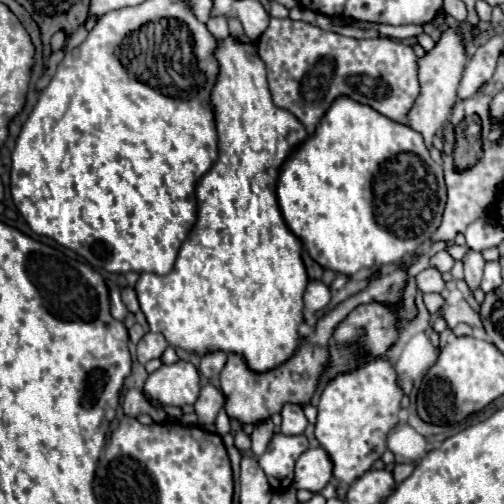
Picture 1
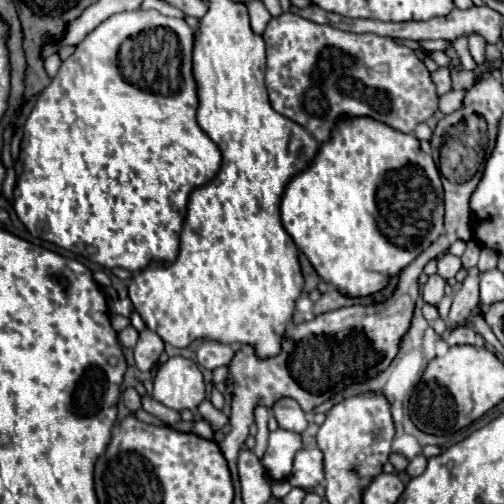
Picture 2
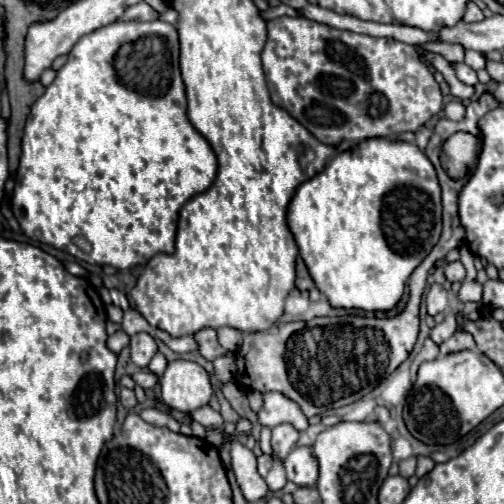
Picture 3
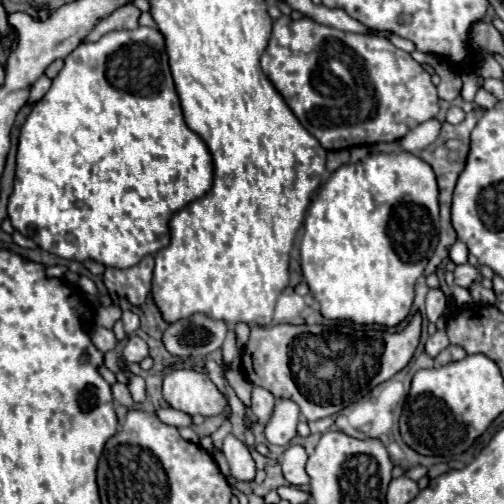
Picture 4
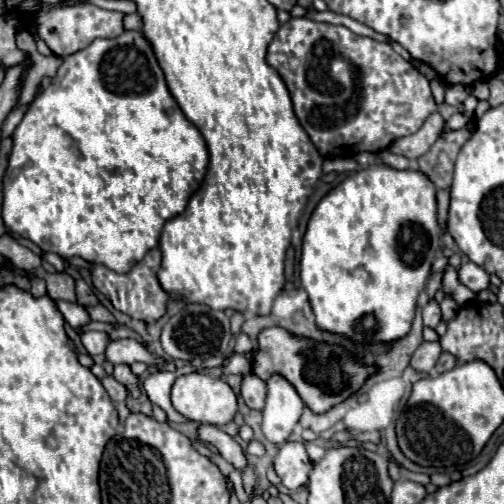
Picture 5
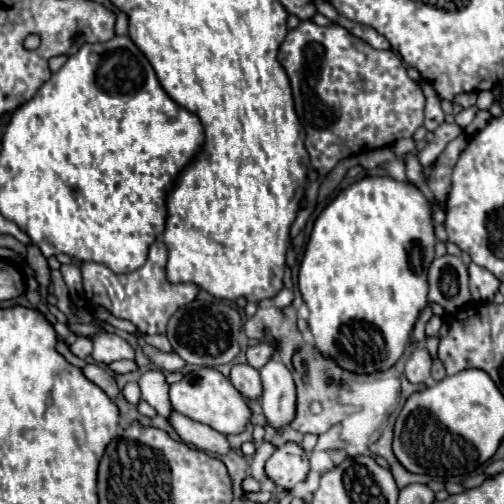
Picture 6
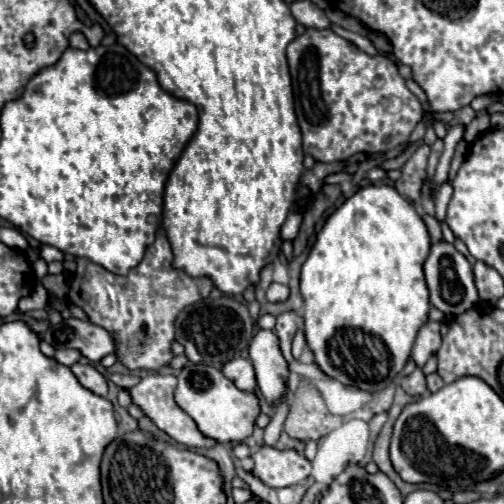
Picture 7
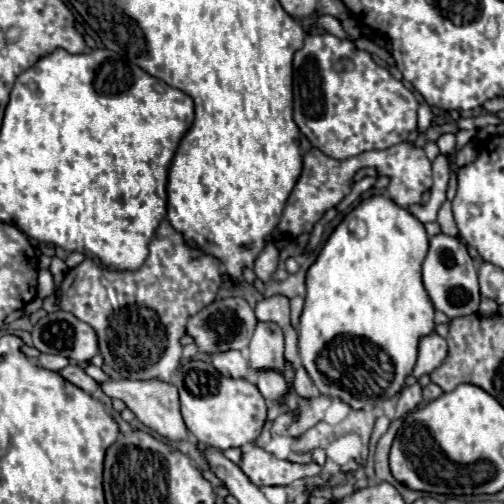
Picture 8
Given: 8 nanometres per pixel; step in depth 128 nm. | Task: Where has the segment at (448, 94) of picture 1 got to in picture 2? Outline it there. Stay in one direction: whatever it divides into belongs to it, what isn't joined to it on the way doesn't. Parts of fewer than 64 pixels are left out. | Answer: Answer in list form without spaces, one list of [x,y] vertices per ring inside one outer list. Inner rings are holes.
[[[440,68],[438,72],[432,74],[432,80],[436,84],[436,90],[438,90],[438,96],[450,92],[450,70],[448,68]]]

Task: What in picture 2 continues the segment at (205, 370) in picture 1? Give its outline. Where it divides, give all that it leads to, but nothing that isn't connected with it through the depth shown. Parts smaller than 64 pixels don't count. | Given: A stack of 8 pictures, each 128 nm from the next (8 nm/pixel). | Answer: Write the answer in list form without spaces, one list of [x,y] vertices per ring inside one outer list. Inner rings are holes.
[[[206,340],[198,346],[196,354],[198,354],[198,364],[200,366],[204,366],[208,370],[214,370],[218,366],[230,364],[230,360],[234,356],[234,350],[228,344],[222,344],[222,342],[216,342],[216,340]]]

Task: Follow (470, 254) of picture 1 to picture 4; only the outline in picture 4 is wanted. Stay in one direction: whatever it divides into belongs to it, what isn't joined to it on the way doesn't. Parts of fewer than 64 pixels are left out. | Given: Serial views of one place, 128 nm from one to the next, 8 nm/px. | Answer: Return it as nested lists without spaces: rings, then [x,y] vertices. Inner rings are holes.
[[[438,330],[434,336],[430,336],[424,344],[424,350],[430,358],[436,358],[444,348],[448,348],[448,338],[446,338],[446,332],[444,330]]]

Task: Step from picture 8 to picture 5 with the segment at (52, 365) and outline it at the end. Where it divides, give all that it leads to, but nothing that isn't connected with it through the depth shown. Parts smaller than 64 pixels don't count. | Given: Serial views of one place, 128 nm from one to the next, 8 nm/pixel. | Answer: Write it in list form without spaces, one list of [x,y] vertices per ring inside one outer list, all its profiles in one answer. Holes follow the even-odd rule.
[[[84,332],[84,334],[80,334],[80,340],[82,340],[82,344],[90,356],[102,354],[106,344],[108,344],[106,332]]]

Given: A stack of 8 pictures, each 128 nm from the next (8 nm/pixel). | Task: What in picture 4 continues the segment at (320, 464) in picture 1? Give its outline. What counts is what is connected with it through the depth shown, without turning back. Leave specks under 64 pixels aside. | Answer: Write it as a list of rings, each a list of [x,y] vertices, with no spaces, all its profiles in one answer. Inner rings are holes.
[[[298,444],[286,448],[286,452],[278,458],[278,462],[282,466],[282,474],[292,486],[306,486],[308,484],[308,474],[304,470],[306,460],[308,460],[308,454]]]

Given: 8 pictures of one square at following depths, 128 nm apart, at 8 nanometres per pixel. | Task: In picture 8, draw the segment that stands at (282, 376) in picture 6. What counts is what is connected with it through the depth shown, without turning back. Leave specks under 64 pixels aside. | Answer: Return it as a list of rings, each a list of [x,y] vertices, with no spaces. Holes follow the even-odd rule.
[[[258,322],[250,340],[252,368],[284,368],[284,334],[274,322]]]

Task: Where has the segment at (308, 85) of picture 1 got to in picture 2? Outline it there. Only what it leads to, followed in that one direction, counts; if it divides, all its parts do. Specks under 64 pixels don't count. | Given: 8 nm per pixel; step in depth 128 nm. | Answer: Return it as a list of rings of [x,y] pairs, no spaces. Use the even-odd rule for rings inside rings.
[[[282,12],[274,16],[264,30],[268,66],[266,66],[266,88],[272,108],[304,126],[320,144],[332,138],[332,130],[344,118],[368,116],[394,130],[410,134],[416,124],[426,122],[438,110],[436,86],[426,70],[424,62],[414,50],[396,44],[392,38],[376,34],[354,34],[342,32],[328,24],[316,24],[294,12]]]

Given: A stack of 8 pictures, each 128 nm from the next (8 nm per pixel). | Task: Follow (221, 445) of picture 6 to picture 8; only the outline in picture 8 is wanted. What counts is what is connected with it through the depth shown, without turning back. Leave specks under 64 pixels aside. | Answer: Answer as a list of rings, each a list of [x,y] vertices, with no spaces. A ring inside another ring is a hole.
[[[106,380],[100,388],[108,398],[120,398],[144,426],[152,428],[160,436],[168,440],[188,440],[188,430],[180,414],[180,400],[174,384],[164,384],[160,380]]]

